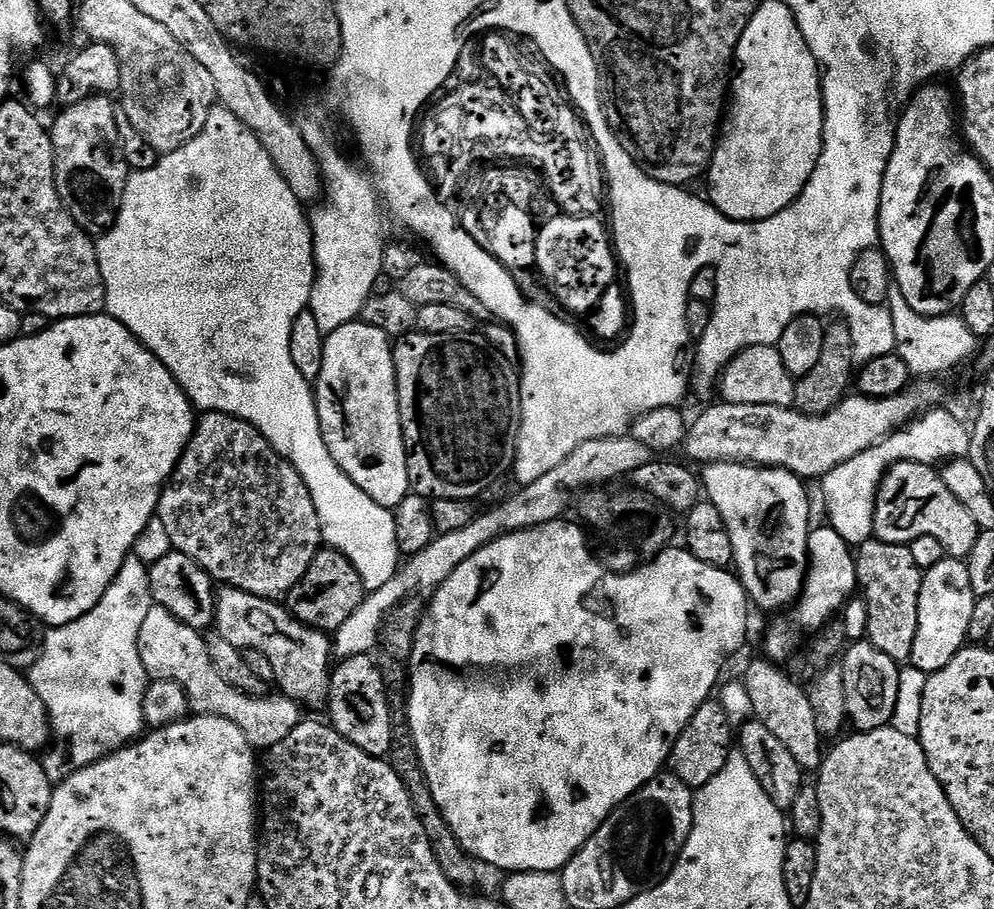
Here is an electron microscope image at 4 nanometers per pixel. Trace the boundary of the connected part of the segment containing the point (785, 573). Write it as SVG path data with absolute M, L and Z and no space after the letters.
M729 460L708 462L703 468L702 488L707 503L718 506L718 514L730 530L734 568L749 601L764 612L795 605L808 575L810 523L805 481L785 468L762 468Z

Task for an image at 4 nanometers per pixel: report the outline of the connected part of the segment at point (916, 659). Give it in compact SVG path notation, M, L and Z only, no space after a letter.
M946 558L938 562L938 566L924 572L922 590L918 594L918 634L914 634L914 650L912 651L911 667L929 674L942 670L965 647L970 630L970 618L974 614L974 606L978 597L970 586L970 570L963 559Z

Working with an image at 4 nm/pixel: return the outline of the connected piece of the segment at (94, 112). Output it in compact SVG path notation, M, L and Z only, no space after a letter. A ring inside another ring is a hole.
M97 94L77 104L69 104L61 111L64 113L53 124L50 124L50 135L56 155L58 194L66 206L66 210L74 218L74 222L78 222L78 226L82 226L85 232L96 238L103 236L108 229L115 226L120 207L123 204L123 192L126 190L130 175L130 169L124 157L124 149L120 146L118 122L116 121L118 108L113 101L112 105L108 100L111 99L107 95Z

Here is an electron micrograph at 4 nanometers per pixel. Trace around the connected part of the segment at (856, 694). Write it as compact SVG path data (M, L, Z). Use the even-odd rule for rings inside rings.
M861 642L847 645L842 656L846 678L846 710L851 727L856 732L873 732L887 728L894 718L894 706L898 706L898 682L901 665L895 664L890 654L882 654L878 646Z

